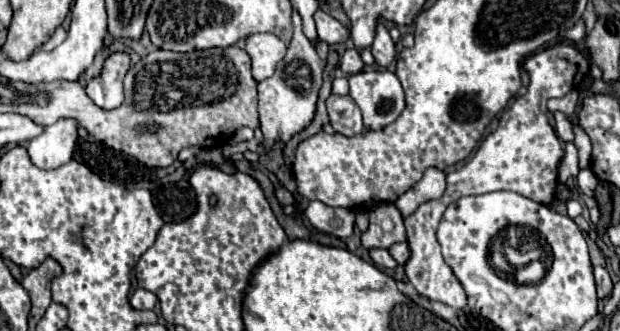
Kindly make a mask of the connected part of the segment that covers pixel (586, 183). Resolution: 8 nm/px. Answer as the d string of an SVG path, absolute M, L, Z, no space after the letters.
M590 167L580 169L580 173L576 175L576 181L578 181L578 187L580 187L580 191L582 191L584 195L594 197L594 187L598 185L598 179L596 179L596 175L592 173Z

